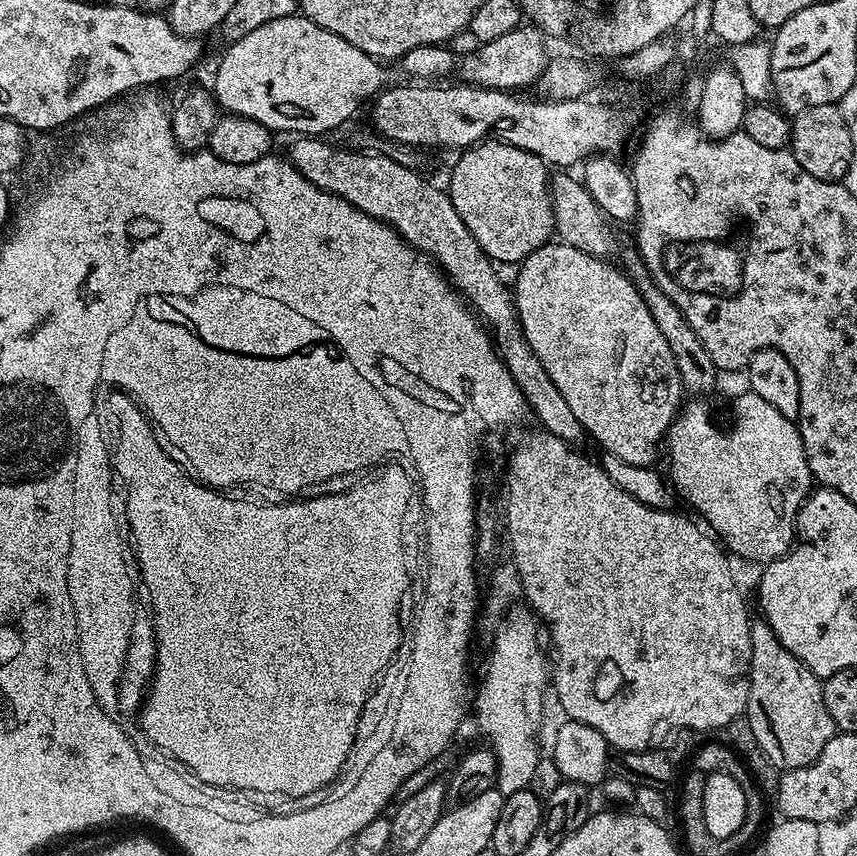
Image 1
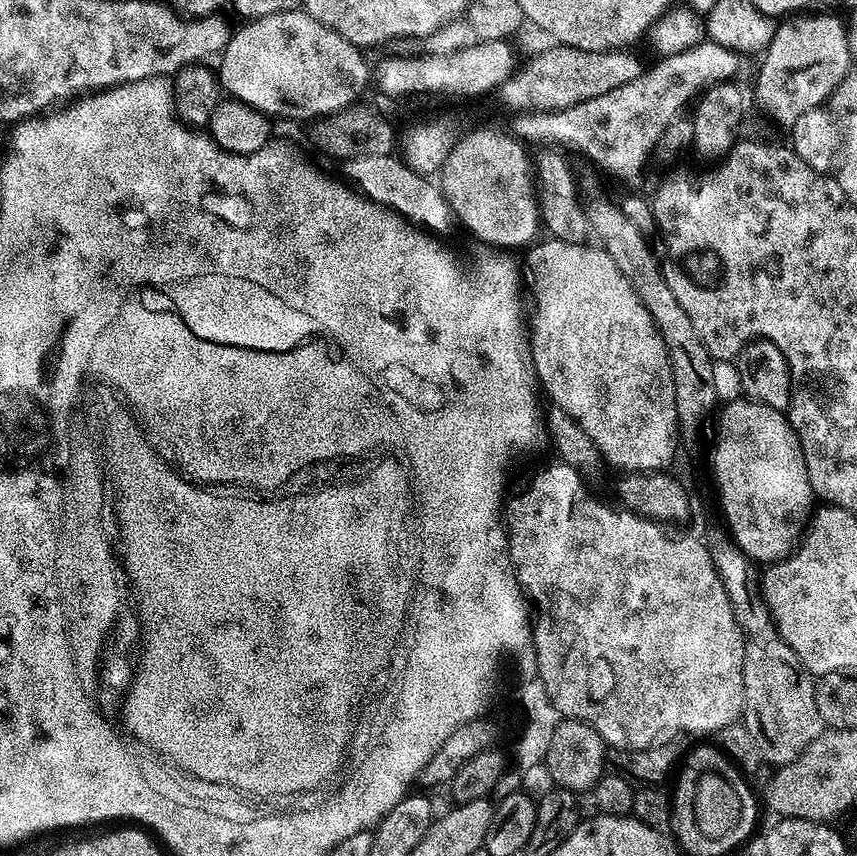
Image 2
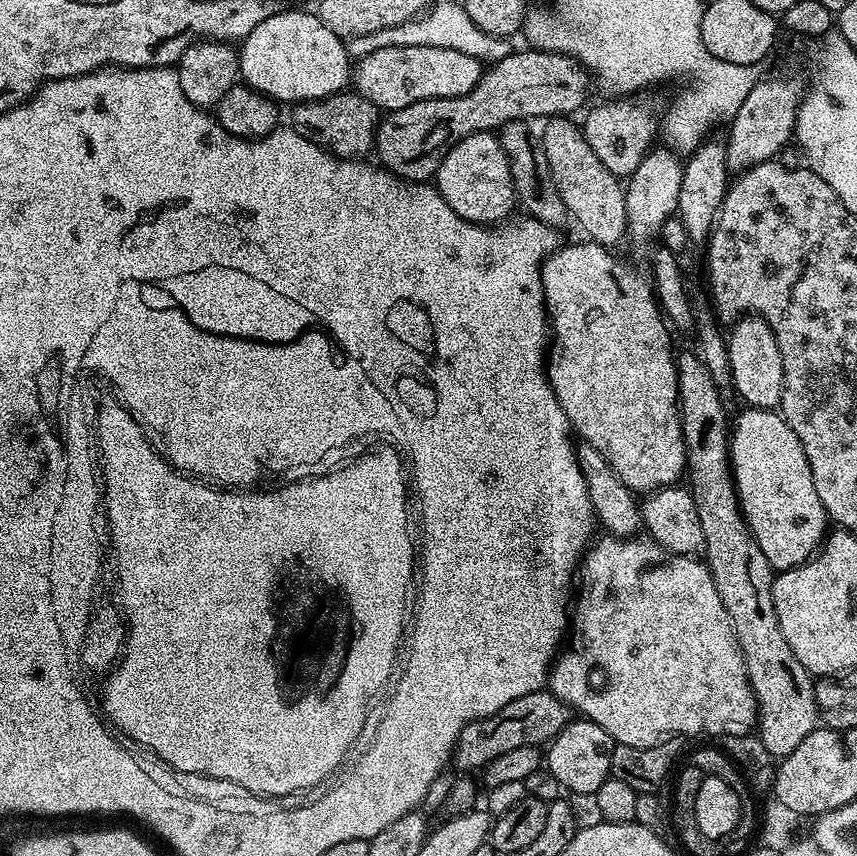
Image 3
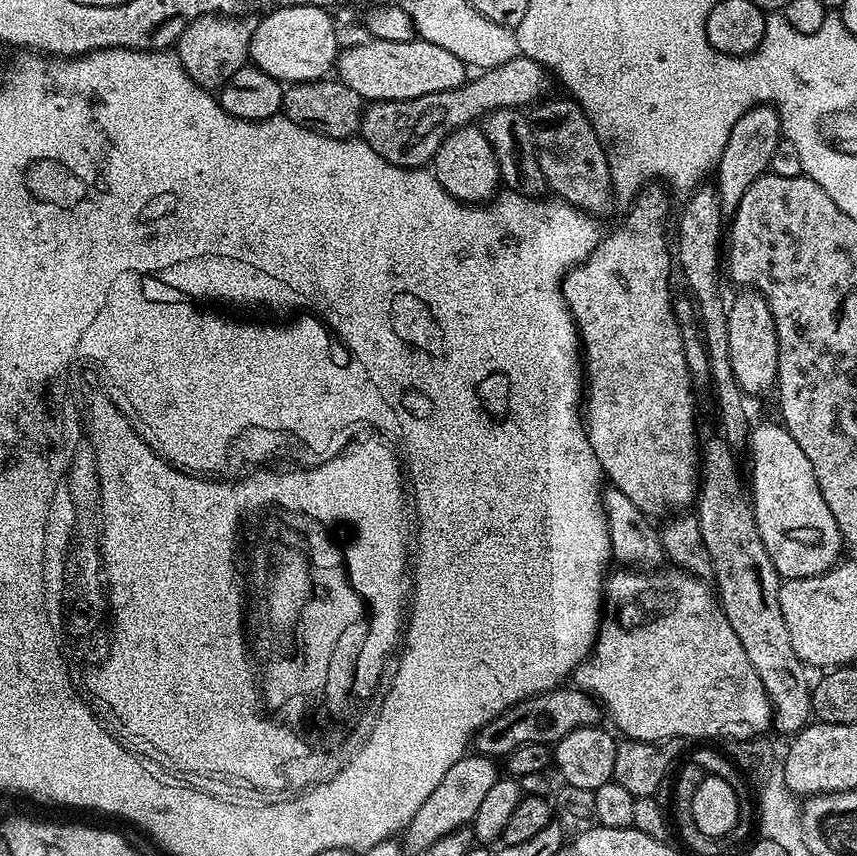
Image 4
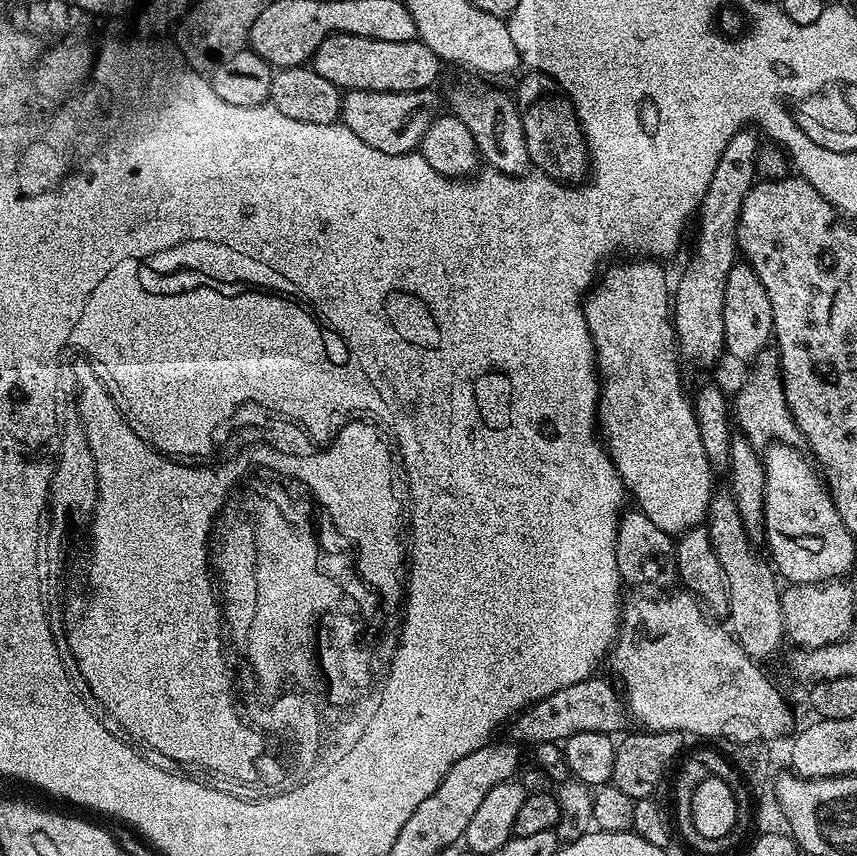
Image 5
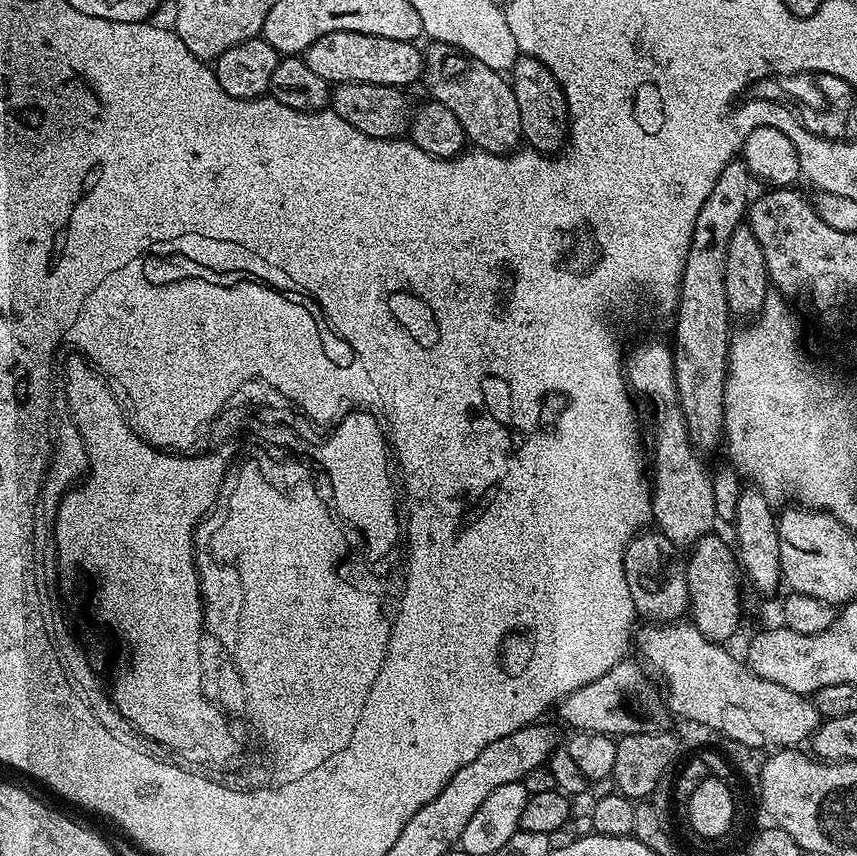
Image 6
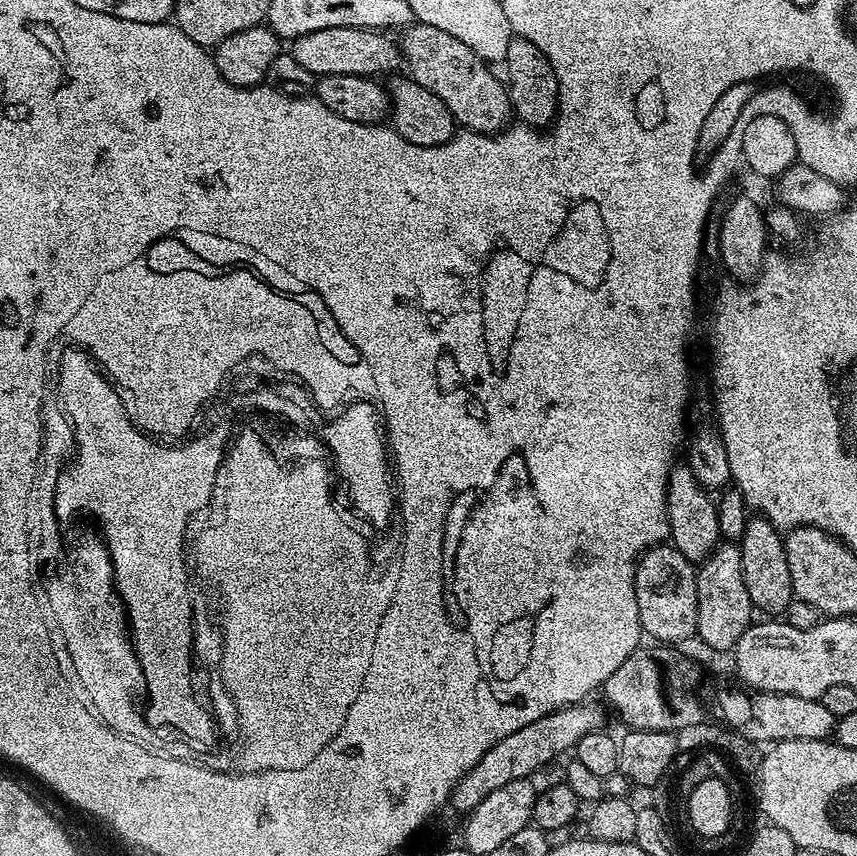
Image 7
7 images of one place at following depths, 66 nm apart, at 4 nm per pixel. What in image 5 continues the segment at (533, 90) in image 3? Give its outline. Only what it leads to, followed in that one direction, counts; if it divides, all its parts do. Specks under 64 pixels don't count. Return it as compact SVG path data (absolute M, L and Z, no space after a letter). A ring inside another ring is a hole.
M435 89L422 91L347 91L343 95L341 123L345 124L362 142L384 154L404 154L415 151L426 134L426 130L433 124L442 110L442 98L435 93Z

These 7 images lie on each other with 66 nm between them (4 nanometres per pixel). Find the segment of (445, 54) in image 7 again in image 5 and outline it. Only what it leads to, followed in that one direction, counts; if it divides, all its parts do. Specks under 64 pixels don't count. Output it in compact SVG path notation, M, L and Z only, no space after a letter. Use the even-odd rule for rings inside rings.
M456 84L446 94L446 104L451 115L466 122L474 142L478 146L483 163L489 169L507 176L527 176L533 167L526 148L526 135L520 117L519 106L511 95L488 84Z

